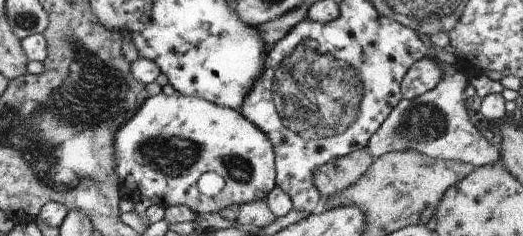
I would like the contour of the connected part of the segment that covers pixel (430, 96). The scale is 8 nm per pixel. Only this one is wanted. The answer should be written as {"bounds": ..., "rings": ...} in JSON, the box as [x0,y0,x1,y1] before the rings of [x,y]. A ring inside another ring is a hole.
{"bounds":[368,33,502,168],"rings":[[[418,33],[421,41],[427,47],[428,55],[438,61],[440,65],[440,71],[442,71],[442,79],[440,83],[418,96],[414,99],[402,99],[400,103],[396,105],[390,112],[390,115],[383,121],[382,125],[378,128],[378,131],[372,135],[371,139],[368,139],[368,151],[372,155],[373,159],[378,159],[385,153],[408,151],[418,151],[431,158],[441,160],[454,160],[460,162],[470,163],[474,168],[479,168],[484,165],[492,165],[496,161],[501,161],[502,155],[500,155],[500,148],[492,146],[492,142],[483,136],[480,129],[475,125],[474,118],[470,118],[468,113],[468,106],[465,104],[467,96],[465,94],[465,88],[469,84],[469,76],[466,71],[461,67],[459,62],[452,62],[451,59],[444,59],[440,54],[439,49],[432,43],[428,35],[424,33]]]}

